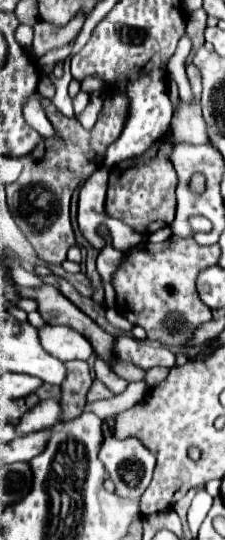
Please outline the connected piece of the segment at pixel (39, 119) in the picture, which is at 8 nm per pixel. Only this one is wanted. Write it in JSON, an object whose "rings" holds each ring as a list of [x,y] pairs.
{"rings":[[[35,93],[35,99],[31,99],[31,103],[25,107],[25,119],[27,119],[27,123],[29,123],[35,131],[39,131],[43,137],[47,137],[47,139],[57,139],[57,133],[53,131],[51,121],[47,119],[47,115],[45,115],[43,109],[41,109],[41,95],[39,95],[39,93]]]}

